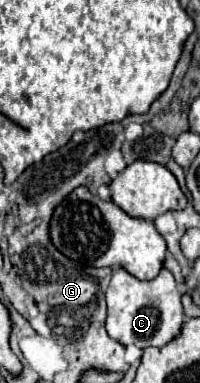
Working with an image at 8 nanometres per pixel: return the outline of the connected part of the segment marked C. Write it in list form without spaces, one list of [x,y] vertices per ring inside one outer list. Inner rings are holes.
[[[123,268],[113,272],[113,278],[107,288],[107,334],[121,342],[123,346],[137,346],[141,350],[149,346],[163,346],[175,340],[183,328],[183,306],[181,306],[181,290],[173,280],[167,268],[161,268],[159,276],[153,280],[137,280]]]

